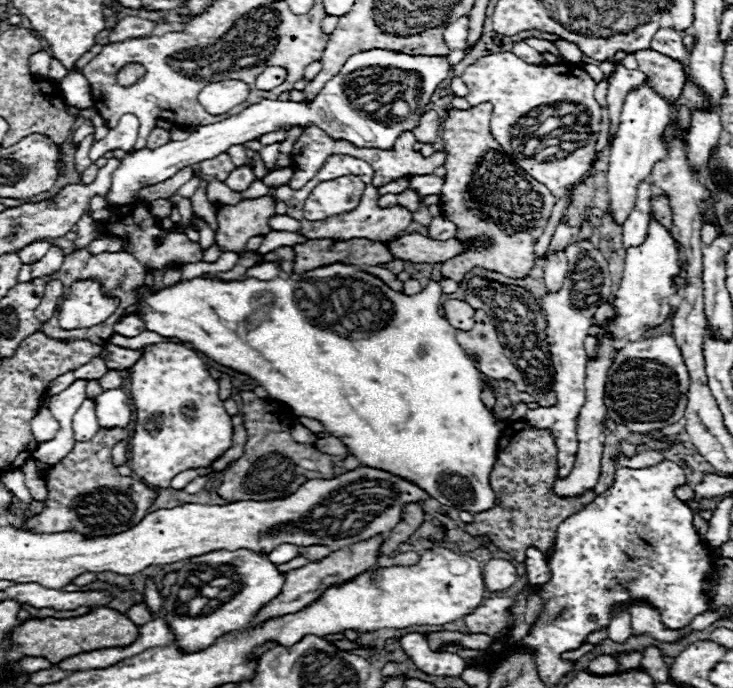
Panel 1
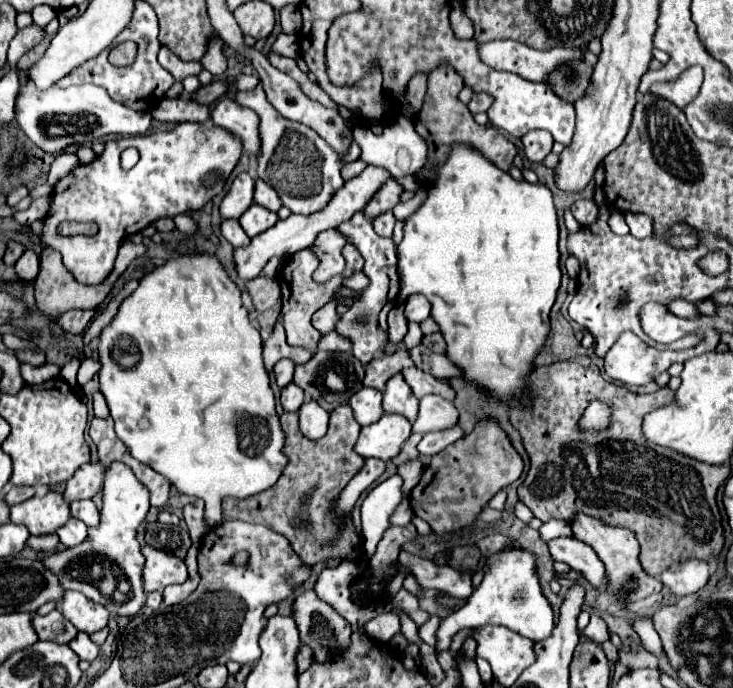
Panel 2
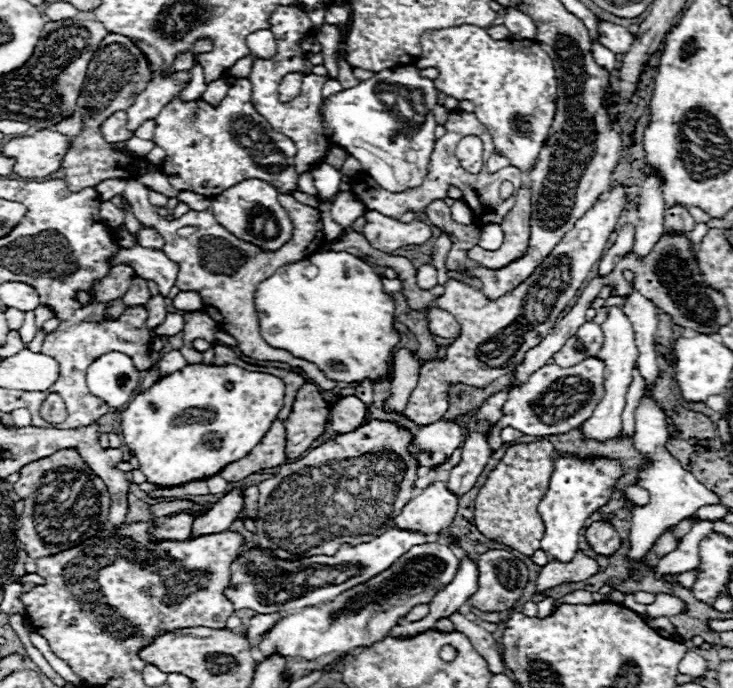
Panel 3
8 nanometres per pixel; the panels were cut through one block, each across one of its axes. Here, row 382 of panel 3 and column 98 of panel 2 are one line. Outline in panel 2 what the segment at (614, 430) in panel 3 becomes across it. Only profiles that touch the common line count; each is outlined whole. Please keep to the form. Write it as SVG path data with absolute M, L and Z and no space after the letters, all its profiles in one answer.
M72 590L64 592L64 600L60 600L60 610L66 620L70 620L78 630L88 634L102 630L110 618L110 612L104 606Z

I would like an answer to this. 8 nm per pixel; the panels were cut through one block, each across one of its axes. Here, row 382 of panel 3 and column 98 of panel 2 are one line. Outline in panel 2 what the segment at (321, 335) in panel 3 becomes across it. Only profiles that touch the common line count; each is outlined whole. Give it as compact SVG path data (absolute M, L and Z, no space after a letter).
M198 254L196 256L180 256L180 258L168 260L160 268L154 268L152 272L144 274L140 278L140 286L120 306L116 320L102 332L98 352L100 352L100 362L102 362L102 368L98 372L100 390L108 402L110 416L114 418L118 438L130 448L130 454L136 460L140 460L142 464L148 464L158 474L166 476L170 480L170 484L176 486L176 490L180 494L202 498L206 502L204 514L206 514L206 522L210 526L217 526L223 522L221 504L224 498L228 498L228 496L248 498L248 496L260 494L260 492L272 488L272 484L276 484L276 478L282 476L282 472L288 464L288 456L282 454L284 432L282 432L280 422L278 422L276 402L274 402L274 394L270 388L270 378L268 378L268 372L266 372L264 362L262 362L260 332L256 328L252 328L252 324L248 320L248 310L244 308L242 298L240 298L240 290L230 280L230 276L222 268L222 264L216 260L216 256L198 256Z

